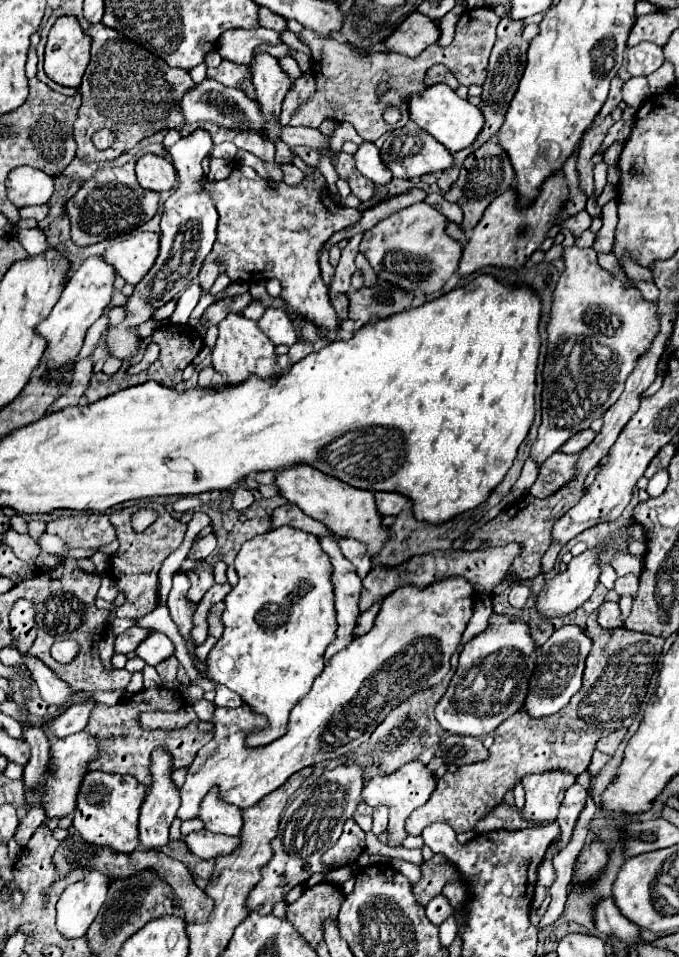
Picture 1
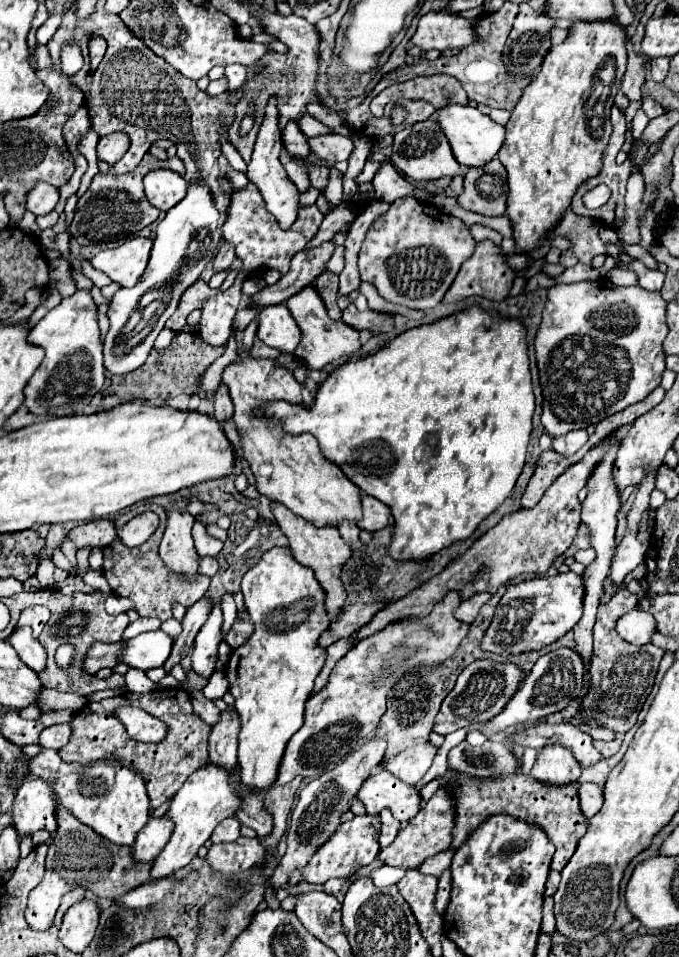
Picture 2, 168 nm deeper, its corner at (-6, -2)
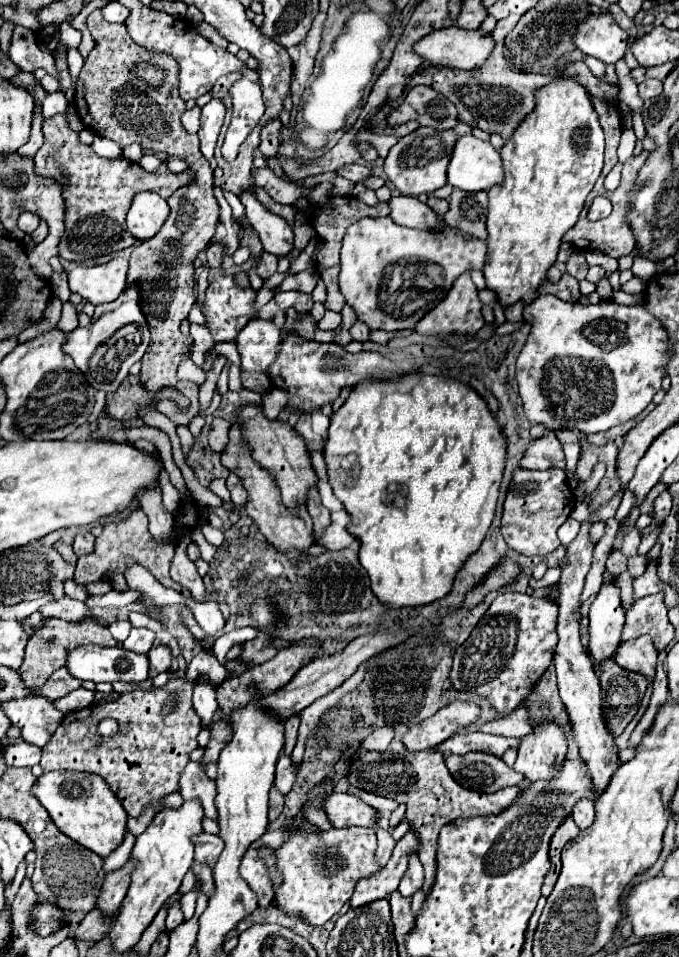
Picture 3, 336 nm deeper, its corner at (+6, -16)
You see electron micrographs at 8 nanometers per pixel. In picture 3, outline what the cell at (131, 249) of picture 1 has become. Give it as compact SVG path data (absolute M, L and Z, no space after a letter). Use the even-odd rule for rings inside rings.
M113 258L93 268L79 266L69 272L69 290L81 294L93 306L113 302L125 288L127 268L129 262L125 258Z

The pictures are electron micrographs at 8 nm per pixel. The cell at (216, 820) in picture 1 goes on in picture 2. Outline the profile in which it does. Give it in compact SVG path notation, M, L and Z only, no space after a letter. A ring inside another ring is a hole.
M231 816L231 818L225 818L211 834L211 840L213 844L219 844L219 842L235 842L239 838L239 832L241 832L241 822Z

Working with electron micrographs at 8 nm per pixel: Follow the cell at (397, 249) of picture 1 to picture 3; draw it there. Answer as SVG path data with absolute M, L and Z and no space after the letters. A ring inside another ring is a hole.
M363 218L351 224L343 236L341 246L341 272L339 288L347 304L355 310L357 318L369 326L369 330L407 330L413 328L429 310L433 310L451 290L453 282L471 268L483 268L487 254L487 242L473 236L465 238L453 230L413 230L395 224L385 218Z

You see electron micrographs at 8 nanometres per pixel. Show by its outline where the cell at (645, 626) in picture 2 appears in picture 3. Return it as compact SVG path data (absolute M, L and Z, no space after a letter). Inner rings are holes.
M639 636L635 640L623 642L619 652L615 654L615 662L631 672L643 674L649 682L655 680L655 664L657 664L657 650L653 646L651 636Z

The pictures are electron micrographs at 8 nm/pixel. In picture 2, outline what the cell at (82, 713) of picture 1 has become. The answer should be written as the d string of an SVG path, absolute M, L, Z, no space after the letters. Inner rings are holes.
M55 724L41 732L41 746L61 750L71 738L71 724Z

